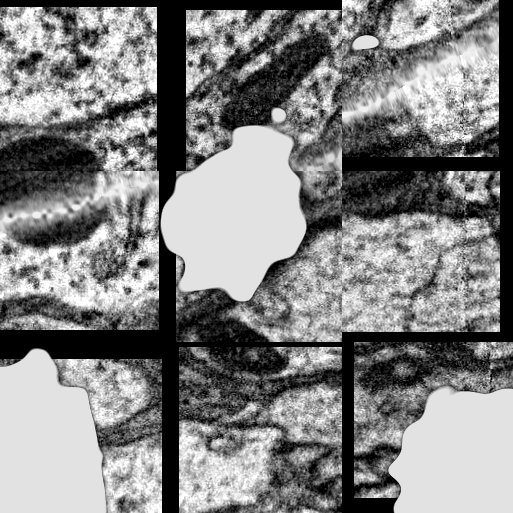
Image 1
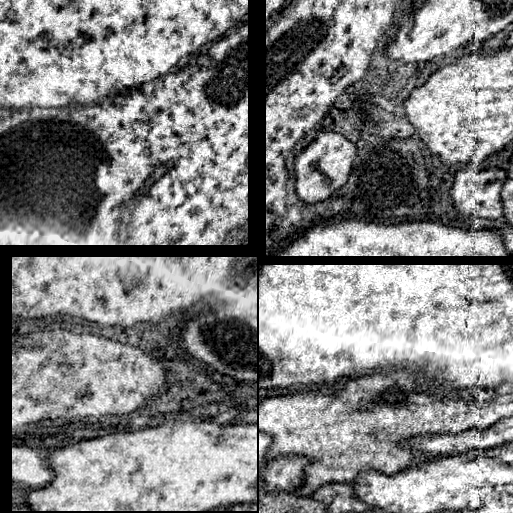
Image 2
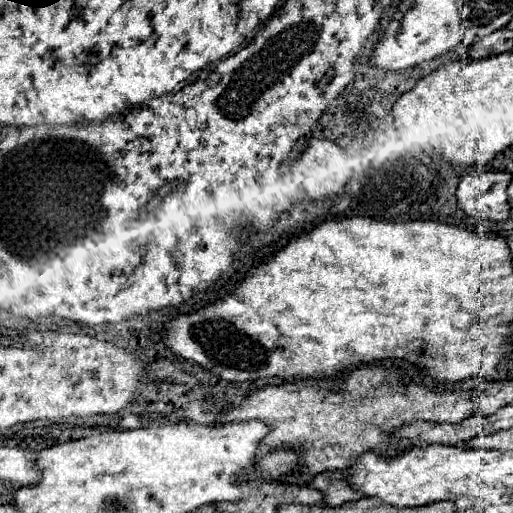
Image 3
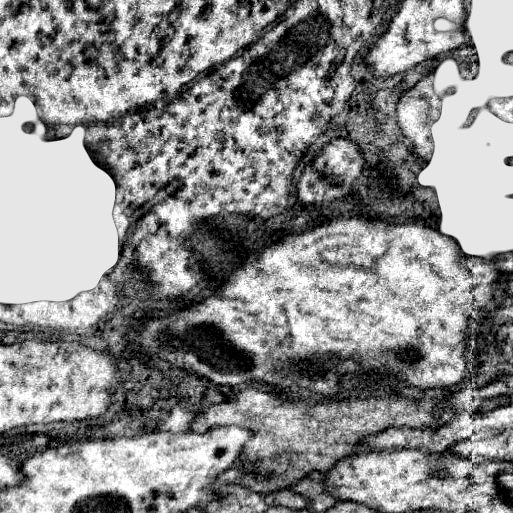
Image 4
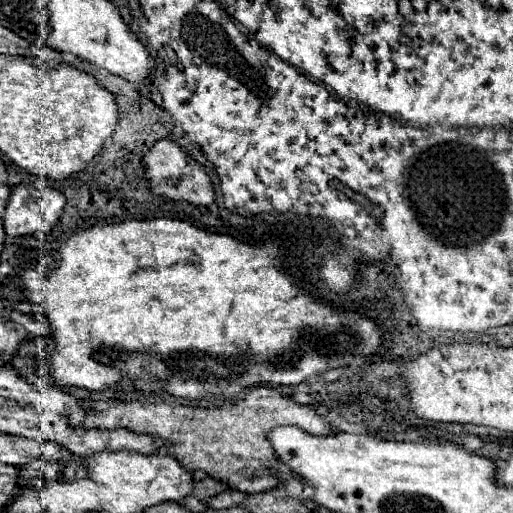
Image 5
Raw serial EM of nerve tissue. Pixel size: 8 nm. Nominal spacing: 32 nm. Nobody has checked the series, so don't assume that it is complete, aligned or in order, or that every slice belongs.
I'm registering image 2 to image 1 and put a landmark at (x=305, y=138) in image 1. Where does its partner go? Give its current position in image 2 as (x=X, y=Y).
(x=300, y=123)

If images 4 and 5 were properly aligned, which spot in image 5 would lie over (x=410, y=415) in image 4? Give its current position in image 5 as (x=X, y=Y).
(x=102, y=415)

